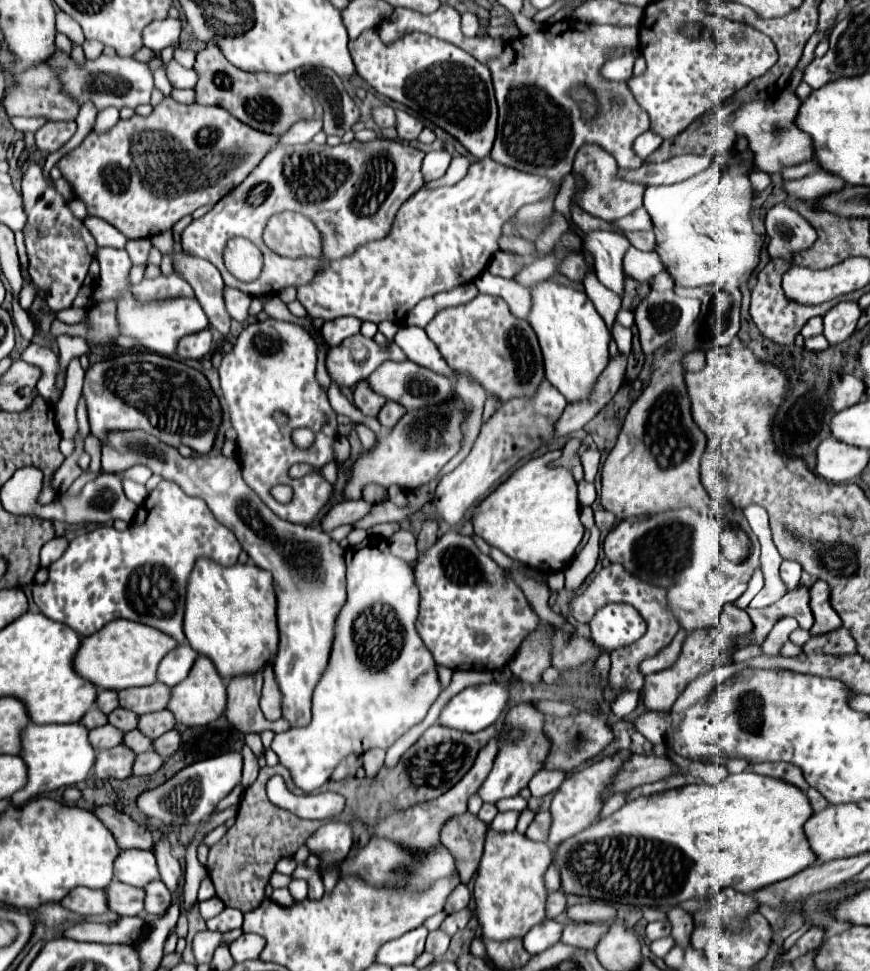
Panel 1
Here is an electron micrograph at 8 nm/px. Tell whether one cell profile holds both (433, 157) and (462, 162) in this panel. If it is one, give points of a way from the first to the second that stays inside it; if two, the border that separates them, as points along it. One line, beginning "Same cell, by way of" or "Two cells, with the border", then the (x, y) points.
Two cells, with the border (428, 185), (429, 182), (440, 180), (442, 177), (444, 177), (444, 175), (446, 175), (451, 160), (453, 159), (453, 154)

